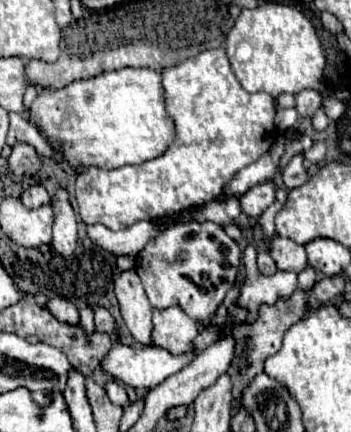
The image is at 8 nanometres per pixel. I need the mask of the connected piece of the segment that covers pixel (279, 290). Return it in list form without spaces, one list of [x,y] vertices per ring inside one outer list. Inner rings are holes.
[[[249,245],[243,251],[243,261],[245,261],[245,281],[239,297],[235,299],[235,305],[247,309],[247,323],[253,323],[253,319],[257,319],[261,303],[273,305],[277,303],[277,299],[287,299],[295,291],[297,273],[277,271],[275,275],[265,277],[257,269],[257,251],[253,245]]]

